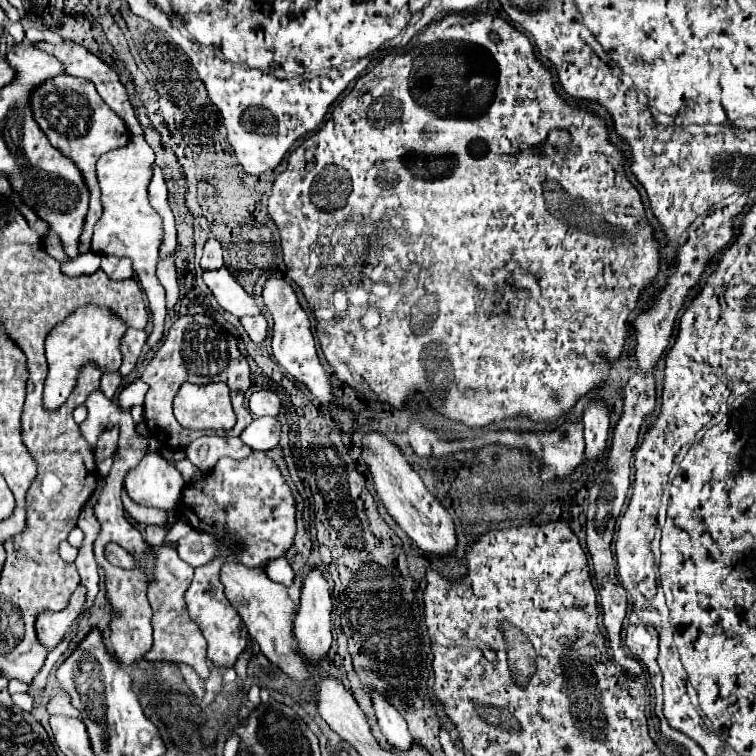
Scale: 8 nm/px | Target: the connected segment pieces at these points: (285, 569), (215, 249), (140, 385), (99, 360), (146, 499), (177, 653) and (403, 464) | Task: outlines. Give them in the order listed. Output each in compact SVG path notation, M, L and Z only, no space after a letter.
M278 558L276 562L268 564L268 570L264 570L264 572L268 574L270 580L274 580L278 584L284 584L286 588L292 586L292 582L294 582L294 572L292 572L292 568L290 568L286 558Z
M208 240L204 246L204 254L202 254L202 268L204 270L218 270L222 268L222 246L218 240Z
M134 380L132 384L124 386L118 394L118 402L124 410L130 410L130 406L134 404L142 404L144 402L144 396L148 392L148 386L142 382L142 380Z
M86 304L78 306L64 322L56 324L52 328L52 334L48 334L48 376L44 386L44 408L46 410L58 410L74 390L78 382L78 374L82 366L94 364L102 373L118 371L122 364L120 354L120 342L126 332L126 322L120 320L110 308Z
M154 450L146 454L138 466L128 470L124 488L136 504L168 512L176 508L176 502L180 502L184 478L172 460L166 460L158 450Z
M156 546L152 548L154 554L154 568L152 568L152 580L148 584L148 600L152 604L154 616L154 646L144 656L145 660L170 660L170 662L182 662L192 666L202 680L208 678L210 666L206 660L206 642L200 634L200 628L190 620L188 608L184 602L184 592L188 590L192 582L194 568L182 562L172 546Z
M378 432L364 434L364 460L370 466L370 474L376 486L376 492L380 498L384 498L384 506L390 512L390 516L396 520L396 524L406 532L408 538L416 542L416 546L432 556L446 558L456 548L456 532L454 532L454 520L446 512L446 508L438 502L436 496L432 496L420 476L412 470L412 466L406 462L402 452L384 436Z

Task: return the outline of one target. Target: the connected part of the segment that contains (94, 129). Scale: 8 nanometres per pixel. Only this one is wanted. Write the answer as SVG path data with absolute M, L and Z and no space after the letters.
M60 76L60 78L48 80L44 86L40 86L32 94L32 110L34 110L36 122L40 124L42 132L48 136L50 144L76 162L76 166L82 170L86 186L90 190L90 210L86 216L79 247L80 253L84 254L90 250L92 228L102 216L100 188L98 188L98 180L96 180L96 162L104 152L126 146L130 142L130 132L128 132L124 120L112 108L108 108L108 106L104 106L104 102L100 102L100 96L96 94L96 90L92 90L92 82L84 82L82 78L74 78L74 76Z

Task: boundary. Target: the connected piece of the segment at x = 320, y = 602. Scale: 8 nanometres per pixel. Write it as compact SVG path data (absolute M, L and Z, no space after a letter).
M316 566L304 578L302 596L300 596L300 610L298 610L296 622L294 622L294 634L296 634L298 646L300 646L300 650L304 650L304 654L308 654L308 658L312 658L312 662L320 662L322 656L330 650L330 642L332 642L330 614L332 614L330 584L326 582L324 570Z

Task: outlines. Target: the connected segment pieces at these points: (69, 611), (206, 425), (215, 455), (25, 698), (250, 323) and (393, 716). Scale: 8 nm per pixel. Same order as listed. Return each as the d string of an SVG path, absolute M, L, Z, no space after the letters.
M78 586L70 598L70 604L66 610L62 612L48 612L48 614L40 614L40 618L36 620L36 630L40 634L40 642L44 642L44 646L48 646L48 650L56 648L62 638L70 632L72 622L76 620L76 616L82 610L86 598L86 588Z
M224 382L210 384L182 384L174 398L174 416L184 428L192 430L230 430L236 424L236 414L232 410L228 386Z
M200 436L186 446L186 458L202 472L212 470L212 466L216 466L216 462L224 456L240 460L250 452L252 450L234 436Z
M28 692L13 694L12 701L19 708L27 712L30 712L32 706L34 706L34 698L32 698L32 694L29 694Z
M244 316L242 320L242 326L244 326L244 330L248 332L248 336L252 338L252 342L256 342L256 344L260 344L260 342L264 342L266 340L266 336L268 336L268 320L266 320L266 316Z
M372 692L370 698L374 704L380 730L387 742L397 749L409 750L410 744L412 744L412 736L406 728L406 720L398 714L398 710L382 694Z

